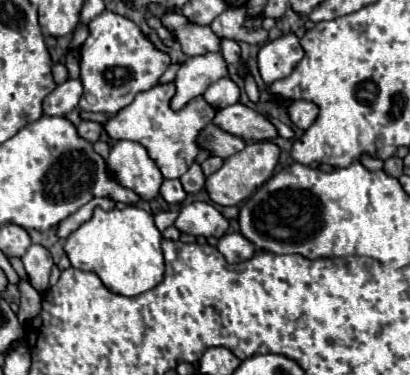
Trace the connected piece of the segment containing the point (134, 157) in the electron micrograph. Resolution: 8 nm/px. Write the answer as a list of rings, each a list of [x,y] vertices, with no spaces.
[[[117,141],[111,147],[107,165],[113,177],[121,185],[133,189],[141,199],[153,201],[155,197],[159,197],[159,187],[165,177],[141,143]]]

